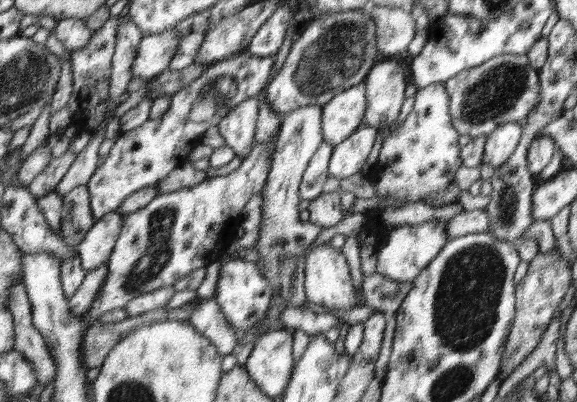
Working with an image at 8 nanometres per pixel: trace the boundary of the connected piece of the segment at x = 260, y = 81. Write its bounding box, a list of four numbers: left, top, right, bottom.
[85,50,276,221]

